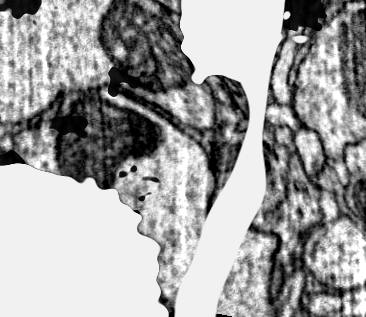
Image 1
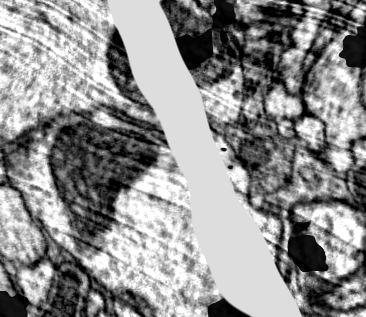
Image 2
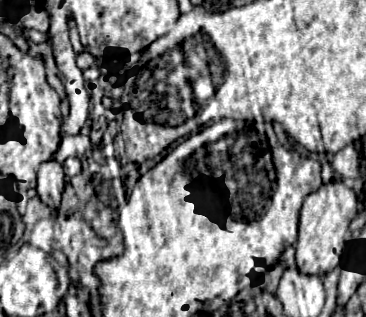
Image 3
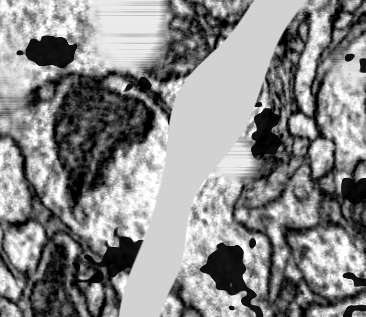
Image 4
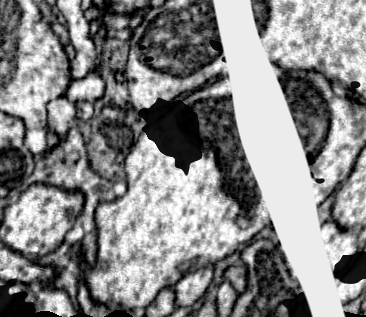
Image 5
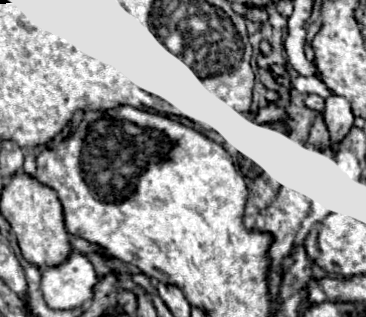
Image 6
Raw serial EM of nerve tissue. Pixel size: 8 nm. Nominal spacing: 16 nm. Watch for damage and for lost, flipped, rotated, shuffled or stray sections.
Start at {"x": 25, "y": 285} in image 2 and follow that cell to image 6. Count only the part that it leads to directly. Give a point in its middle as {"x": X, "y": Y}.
{"x": 68, "y": 284}

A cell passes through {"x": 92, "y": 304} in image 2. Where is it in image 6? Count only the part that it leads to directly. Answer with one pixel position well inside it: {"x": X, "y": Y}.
{"x": 128, "y": 301}

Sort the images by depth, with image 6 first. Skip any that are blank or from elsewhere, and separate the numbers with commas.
6, 3, 1, 4, 5, 2

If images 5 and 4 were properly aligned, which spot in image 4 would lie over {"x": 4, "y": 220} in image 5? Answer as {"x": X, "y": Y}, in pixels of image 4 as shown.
{"x": 365, "y": 267}

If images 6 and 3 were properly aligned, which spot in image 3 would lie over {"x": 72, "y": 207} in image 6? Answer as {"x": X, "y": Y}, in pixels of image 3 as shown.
{"x": 288, "y": 216}

